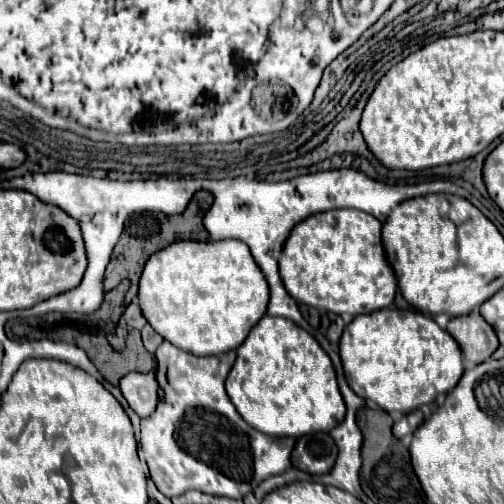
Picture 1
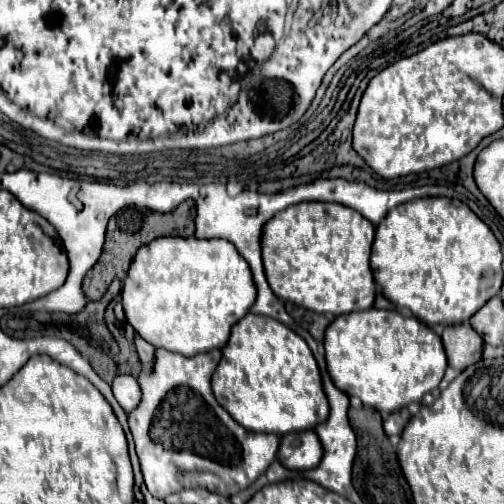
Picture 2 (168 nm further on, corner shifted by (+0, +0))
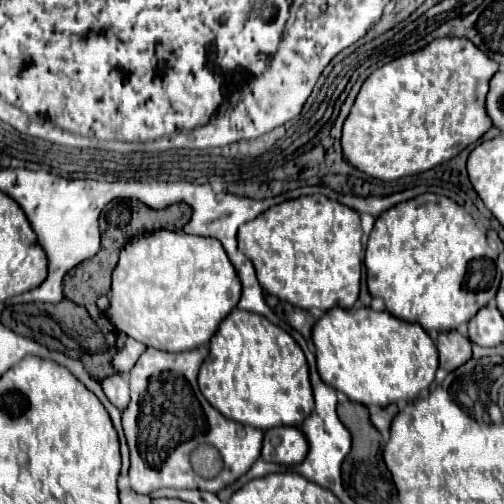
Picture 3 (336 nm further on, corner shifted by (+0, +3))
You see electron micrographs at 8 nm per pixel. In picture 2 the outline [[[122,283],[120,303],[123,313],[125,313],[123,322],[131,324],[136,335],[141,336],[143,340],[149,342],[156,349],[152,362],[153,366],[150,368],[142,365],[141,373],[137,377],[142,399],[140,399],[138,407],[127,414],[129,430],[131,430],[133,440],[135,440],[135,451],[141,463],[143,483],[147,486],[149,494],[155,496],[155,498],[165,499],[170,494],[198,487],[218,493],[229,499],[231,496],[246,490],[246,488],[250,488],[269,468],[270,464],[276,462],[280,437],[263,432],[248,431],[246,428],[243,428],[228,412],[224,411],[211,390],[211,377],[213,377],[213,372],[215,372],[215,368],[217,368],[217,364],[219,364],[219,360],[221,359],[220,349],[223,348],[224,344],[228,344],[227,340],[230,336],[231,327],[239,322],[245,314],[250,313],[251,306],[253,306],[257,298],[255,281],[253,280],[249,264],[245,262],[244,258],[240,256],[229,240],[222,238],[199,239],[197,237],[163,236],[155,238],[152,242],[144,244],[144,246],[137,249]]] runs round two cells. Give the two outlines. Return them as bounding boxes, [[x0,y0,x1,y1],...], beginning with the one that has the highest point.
[[120,236,257,357],[127,348,280,499]]

